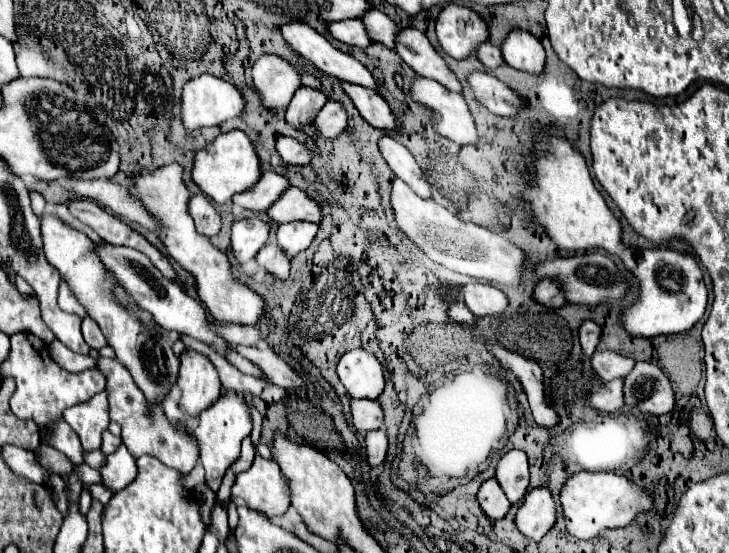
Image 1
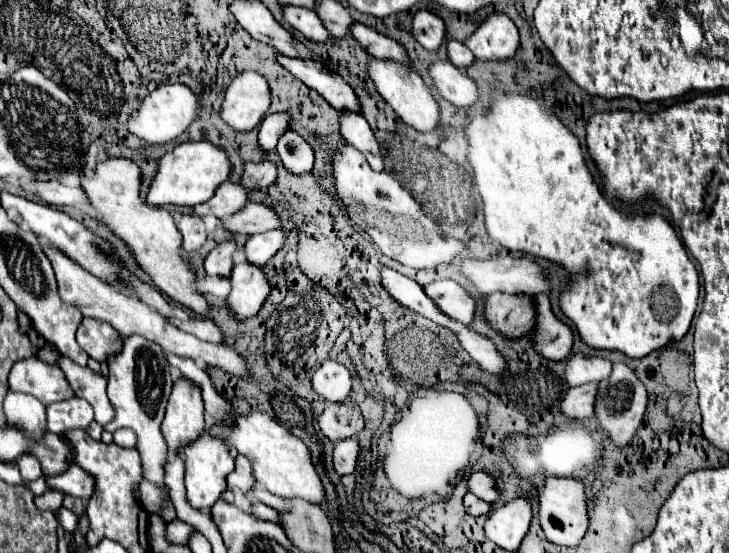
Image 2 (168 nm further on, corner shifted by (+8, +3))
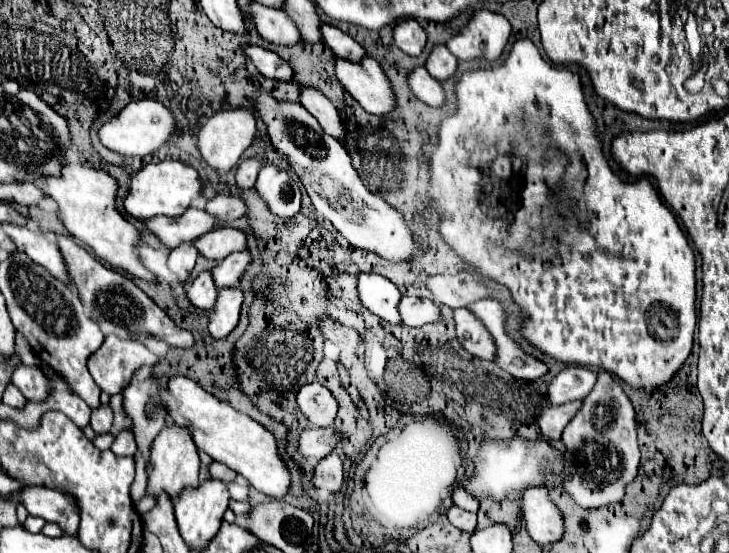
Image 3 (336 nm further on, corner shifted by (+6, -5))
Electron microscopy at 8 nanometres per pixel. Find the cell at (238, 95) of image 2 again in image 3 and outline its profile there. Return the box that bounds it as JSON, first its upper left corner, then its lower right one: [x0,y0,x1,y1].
[199,107,257,175]

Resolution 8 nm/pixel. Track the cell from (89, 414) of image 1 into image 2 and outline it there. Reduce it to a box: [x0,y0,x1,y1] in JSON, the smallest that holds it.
[47,397,93,435]

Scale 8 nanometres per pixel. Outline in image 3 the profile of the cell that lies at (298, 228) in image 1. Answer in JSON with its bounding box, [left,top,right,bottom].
[213,251,253,287]

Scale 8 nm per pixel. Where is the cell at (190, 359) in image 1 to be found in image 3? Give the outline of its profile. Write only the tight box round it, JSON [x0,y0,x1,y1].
[147,423,201,499]

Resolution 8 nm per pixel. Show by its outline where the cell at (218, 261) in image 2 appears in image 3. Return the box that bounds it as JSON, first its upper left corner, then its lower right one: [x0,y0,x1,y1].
[187,271,219,309]

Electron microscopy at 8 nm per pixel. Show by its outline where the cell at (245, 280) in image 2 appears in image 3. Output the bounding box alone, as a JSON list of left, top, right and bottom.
[209,287,243,339]

